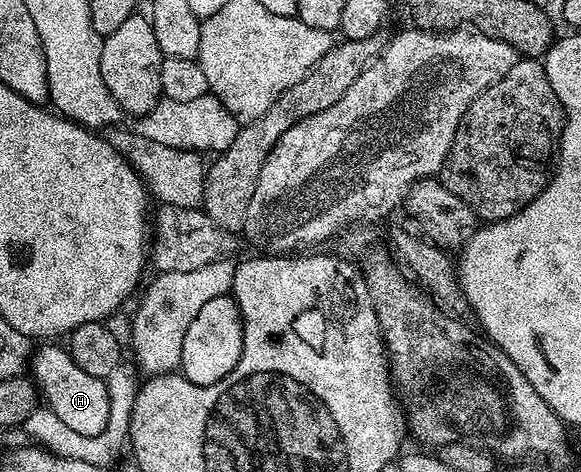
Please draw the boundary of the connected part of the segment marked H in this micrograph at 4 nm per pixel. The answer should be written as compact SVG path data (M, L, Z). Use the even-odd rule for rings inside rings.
M43 343L34 350L29 361L29 373L36 389L39 390L46 408L61 419L61 423L80 435L101 435L109 423L111 414L111 396L104 378L89 375L89 371L81 371L72 359L70 352L59 343Z

